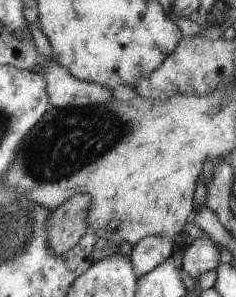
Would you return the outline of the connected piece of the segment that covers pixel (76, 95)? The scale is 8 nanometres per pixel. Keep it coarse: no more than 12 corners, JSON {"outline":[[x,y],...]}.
{"outline":[[42,57],[51,107],[108,104],[104,85],[81,81]]}

